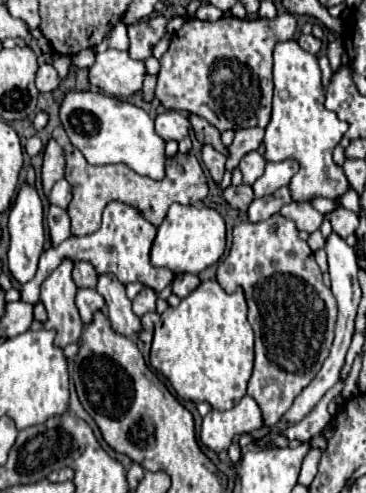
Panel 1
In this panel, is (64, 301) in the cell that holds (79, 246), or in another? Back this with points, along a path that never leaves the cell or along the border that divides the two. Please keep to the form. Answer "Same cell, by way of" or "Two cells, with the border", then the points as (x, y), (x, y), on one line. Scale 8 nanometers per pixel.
Two cells, with the border (40, 303), (40, 289), (44, 279), (60, 265), (62, 259), (73, 259), (75, 262)

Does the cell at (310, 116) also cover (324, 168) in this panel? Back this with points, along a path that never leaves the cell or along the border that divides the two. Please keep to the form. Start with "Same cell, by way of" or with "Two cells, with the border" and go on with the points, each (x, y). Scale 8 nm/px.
Same cell, by way of (319, 146), (322, 168)

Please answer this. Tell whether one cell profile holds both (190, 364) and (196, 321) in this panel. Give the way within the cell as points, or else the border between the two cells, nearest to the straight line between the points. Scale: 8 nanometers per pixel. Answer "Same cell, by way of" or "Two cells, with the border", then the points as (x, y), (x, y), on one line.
Same cell, by way of (193, 343)

